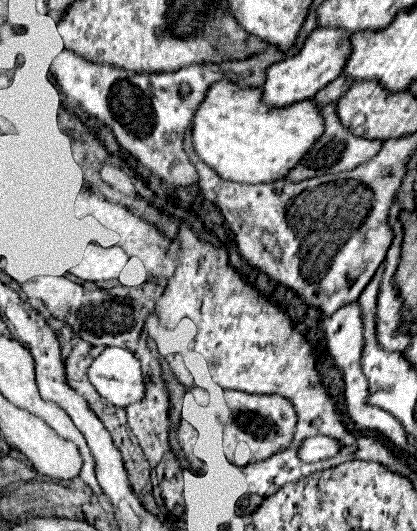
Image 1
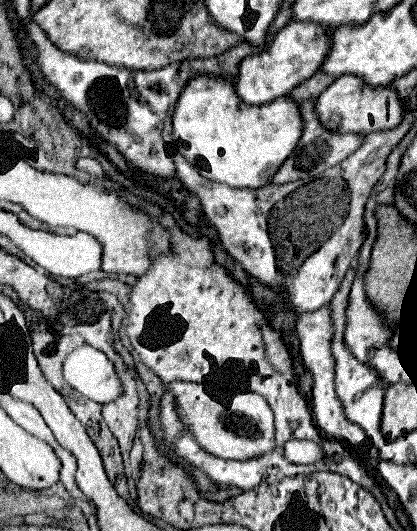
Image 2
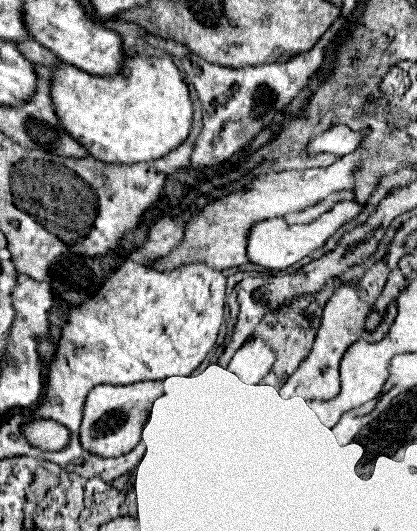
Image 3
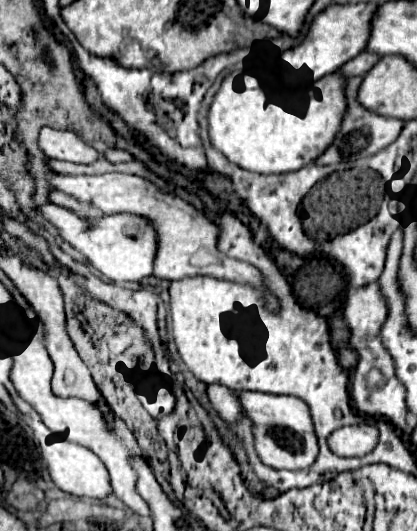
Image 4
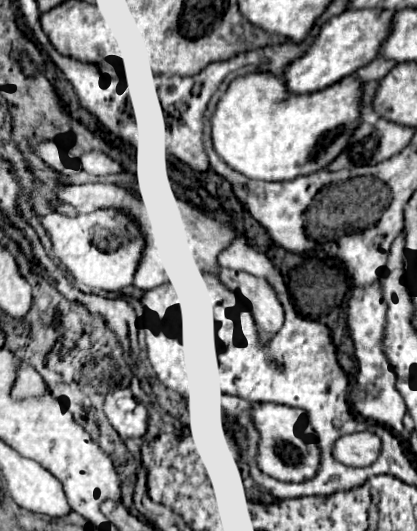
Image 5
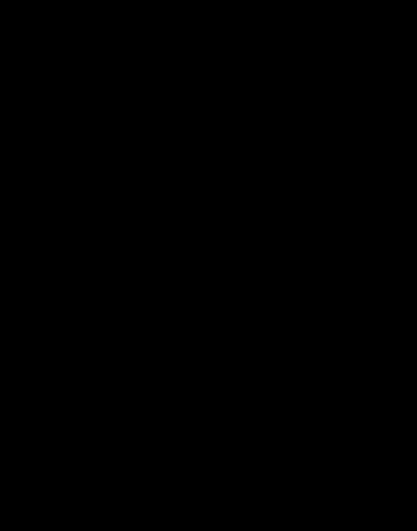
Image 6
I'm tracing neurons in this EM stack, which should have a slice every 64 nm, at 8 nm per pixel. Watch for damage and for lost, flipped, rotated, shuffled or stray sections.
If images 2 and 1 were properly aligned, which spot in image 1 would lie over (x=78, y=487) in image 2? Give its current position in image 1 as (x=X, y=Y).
(x=107, y=488)

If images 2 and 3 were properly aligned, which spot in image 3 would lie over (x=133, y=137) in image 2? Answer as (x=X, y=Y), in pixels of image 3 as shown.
(x=234, y=137)

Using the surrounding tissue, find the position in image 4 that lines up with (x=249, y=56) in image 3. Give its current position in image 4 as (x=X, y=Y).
(x=144, y=60)

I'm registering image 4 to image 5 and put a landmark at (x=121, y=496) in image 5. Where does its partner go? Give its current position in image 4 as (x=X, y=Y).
(x=163, y=483)

